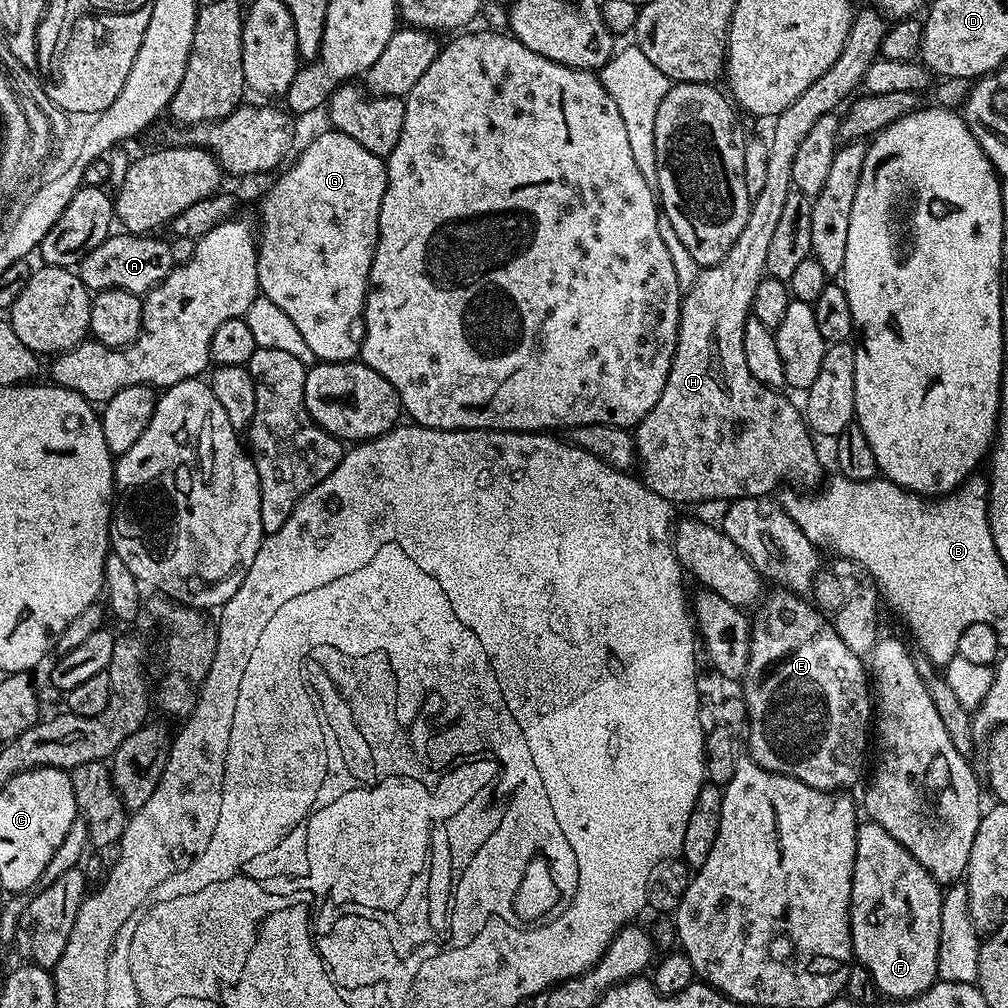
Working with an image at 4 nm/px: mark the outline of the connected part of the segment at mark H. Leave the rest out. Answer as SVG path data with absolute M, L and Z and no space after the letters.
M861 7L853 15L850 34L846 34L846 46L842 54L838 54L834 66L830 66L822 78L814 78L813 84L806 86L806 90L802 90L802 94L798 94L798 98L794 98L786 110L774 117L773 124L776 125L772 128L772 140L767 141L766 182L762 182L760 193L752 197L752 210L748 213L746 226L742 226L742 234L734 238L734 246L730 246L722 262L701 267L698 278L681 299L676 353L668 381L662 390L662 398L658 398L654 410L650 410L650 414L646 414L646 418L642 418L634 428L639 479L649 492L661 500L679 506L696 504L699 500L731 502L740 497L764 498L772 494L768 492L775 493L783 480L812 484L820 476L817 441L801 409L797 405L795 408L783 396L783 391L767 388L758 382L758 378L754 378L754 374L750 374L746 366L746 353L742 351L742 334L752 310L754 290L758 290L758 282L766 275L766 254L770 251L774 229L782 218L786 198L794 190L794 154L798 154L798 146L802 146L806 134L810 134L810 126L814 126L814 122L818 122L818 118L827 112L836 112L839 104L843 105L853 95L851 92L861 87L865 74L878 58L887 29L887 21L881 13L875 8Z

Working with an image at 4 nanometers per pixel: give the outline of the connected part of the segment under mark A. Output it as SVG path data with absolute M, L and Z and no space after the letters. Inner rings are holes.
M110 234L102 246L94 246L78 266L80 281L89 293L105 292L111 288L133 292L143 297L154 286L158 286L177 267L167 239L155 240L152 234Z

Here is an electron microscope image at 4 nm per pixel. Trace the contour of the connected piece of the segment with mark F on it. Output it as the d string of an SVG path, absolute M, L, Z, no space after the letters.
M864 822L856 829L854 850L854 874L850 890L850 926L852 927L852 954L855 963L862 965L870 974L872 987L881 997L889 996L892 1002L912 1000L921 996L938 977L938 938L942 934L942 888L882 826Z

